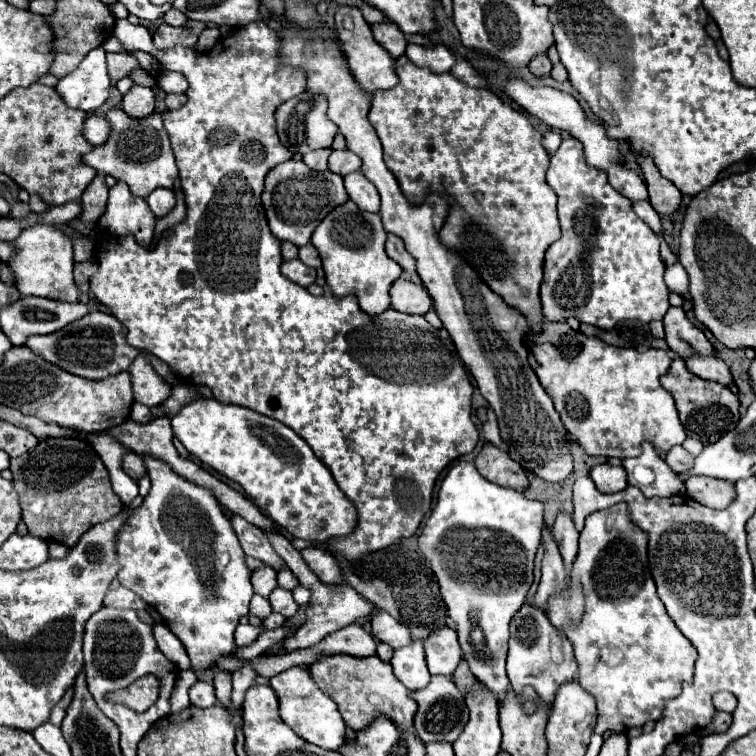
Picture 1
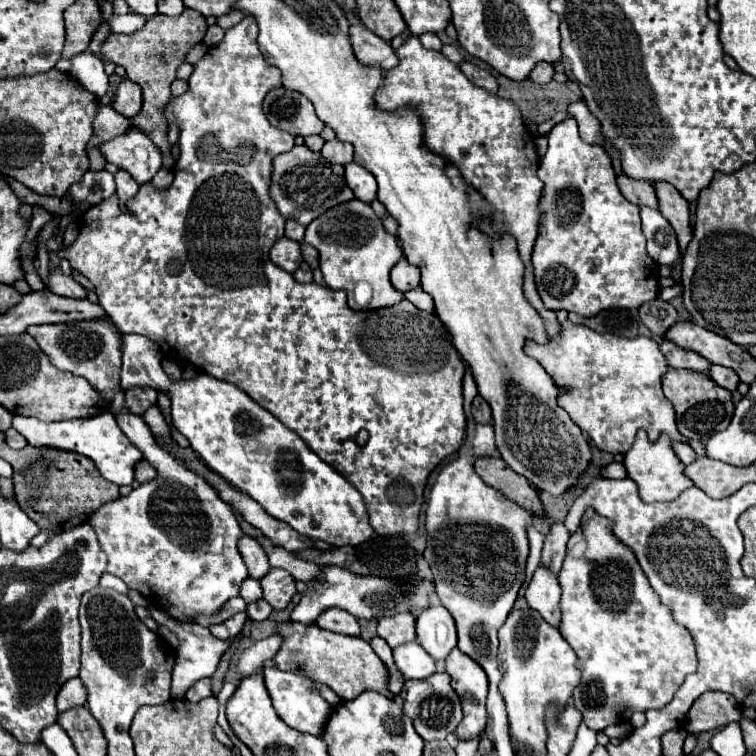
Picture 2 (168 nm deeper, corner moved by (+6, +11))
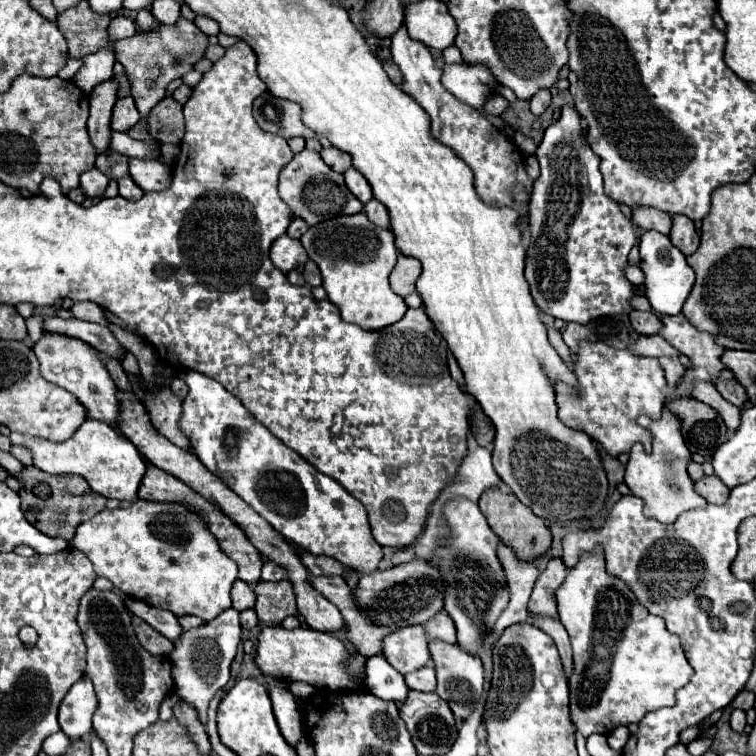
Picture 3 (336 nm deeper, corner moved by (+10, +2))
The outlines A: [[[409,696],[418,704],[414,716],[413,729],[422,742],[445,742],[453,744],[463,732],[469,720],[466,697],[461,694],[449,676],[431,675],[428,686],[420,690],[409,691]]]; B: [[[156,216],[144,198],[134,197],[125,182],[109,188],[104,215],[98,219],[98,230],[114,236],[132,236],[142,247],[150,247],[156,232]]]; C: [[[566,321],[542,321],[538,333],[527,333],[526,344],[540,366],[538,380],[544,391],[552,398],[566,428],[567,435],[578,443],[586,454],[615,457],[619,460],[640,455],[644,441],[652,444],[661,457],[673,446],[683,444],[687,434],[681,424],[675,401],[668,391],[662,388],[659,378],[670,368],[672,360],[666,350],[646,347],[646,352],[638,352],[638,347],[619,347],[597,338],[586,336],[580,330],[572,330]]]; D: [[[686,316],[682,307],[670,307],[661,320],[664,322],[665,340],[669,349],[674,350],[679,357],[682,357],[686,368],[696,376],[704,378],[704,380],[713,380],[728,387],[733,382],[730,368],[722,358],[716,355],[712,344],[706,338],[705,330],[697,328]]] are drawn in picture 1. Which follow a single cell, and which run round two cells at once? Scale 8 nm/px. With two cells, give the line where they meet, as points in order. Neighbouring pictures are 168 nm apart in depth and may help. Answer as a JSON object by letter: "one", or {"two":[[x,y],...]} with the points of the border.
{"A":"one","B":"one","C":"one","D":{"two":[[715,354],[693,353],[682,358]]}}

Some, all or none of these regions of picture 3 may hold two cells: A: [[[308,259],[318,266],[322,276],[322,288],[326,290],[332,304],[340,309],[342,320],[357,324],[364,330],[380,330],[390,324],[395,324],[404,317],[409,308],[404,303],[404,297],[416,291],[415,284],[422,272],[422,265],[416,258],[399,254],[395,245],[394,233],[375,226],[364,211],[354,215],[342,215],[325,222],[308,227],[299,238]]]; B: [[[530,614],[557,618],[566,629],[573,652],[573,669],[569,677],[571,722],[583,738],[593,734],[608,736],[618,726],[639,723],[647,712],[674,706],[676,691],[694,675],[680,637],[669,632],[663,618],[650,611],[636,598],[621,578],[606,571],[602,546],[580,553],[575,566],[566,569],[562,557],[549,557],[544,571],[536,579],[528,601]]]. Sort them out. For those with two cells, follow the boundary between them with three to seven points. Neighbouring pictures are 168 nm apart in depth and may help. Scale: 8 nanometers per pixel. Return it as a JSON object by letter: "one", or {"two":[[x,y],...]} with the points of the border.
{"A":{"two":[[399,254],[389,274],[388,283],[393,291],[403,297]]},"B":{"two":[[567,569],[564,579],[554,593],[558,616]]}}

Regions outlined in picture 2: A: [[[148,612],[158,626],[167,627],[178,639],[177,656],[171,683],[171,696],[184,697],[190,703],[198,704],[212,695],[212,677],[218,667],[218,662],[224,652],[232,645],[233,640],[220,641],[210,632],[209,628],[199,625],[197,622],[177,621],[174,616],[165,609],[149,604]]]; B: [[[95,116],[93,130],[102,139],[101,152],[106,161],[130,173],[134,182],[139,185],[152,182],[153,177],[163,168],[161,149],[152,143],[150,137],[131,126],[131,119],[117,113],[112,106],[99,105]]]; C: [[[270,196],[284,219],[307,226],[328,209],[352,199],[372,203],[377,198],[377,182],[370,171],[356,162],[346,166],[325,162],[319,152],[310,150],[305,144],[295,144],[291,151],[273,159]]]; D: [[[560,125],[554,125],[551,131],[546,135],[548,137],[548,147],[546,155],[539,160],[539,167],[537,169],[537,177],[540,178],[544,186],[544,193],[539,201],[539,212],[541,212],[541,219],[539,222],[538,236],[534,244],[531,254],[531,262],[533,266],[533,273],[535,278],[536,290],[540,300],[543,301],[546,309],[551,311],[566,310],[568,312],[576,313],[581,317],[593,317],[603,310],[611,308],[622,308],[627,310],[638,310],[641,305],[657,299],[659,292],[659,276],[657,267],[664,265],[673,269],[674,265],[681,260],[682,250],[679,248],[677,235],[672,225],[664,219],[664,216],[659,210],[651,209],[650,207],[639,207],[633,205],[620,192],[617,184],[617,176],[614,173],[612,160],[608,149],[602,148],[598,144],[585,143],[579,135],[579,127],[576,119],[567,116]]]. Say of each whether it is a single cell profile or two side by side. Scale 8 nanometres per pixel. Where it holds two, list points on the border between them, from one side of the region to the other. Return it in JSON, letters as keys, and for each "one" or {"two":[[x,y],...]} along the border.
{"A":{"two":[[210,677],[204,676],[196,680],[185,691],[184,696]]},"B":{"two":[[131,126],[124,134],[103,142]]},"C":{"two":[[345,166],[345,182],[355,198]]},"D":{"two":[[641,208],[639,210],[640,228],[646,241],[645,248],[647,253],[658,264]]}}

